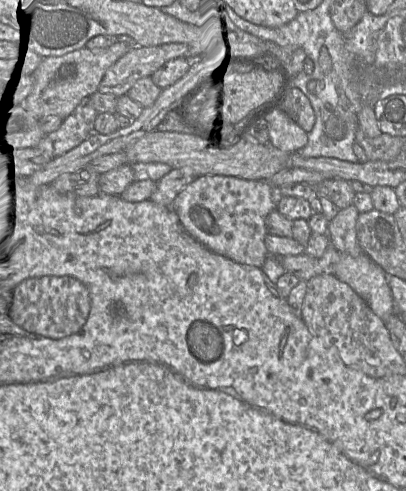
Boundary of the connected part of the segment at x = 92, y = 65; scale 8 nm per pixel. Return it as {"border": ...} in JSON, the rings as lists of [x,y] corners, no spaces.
{"border":[[[119,39],[106,49],[85,48],[61,57],[44,58],[43,69],[36,82],[36,99],[29,111],[35,118],[42,120],[48,116],[66,119],[85,98],[98,91],[98,86],[106,71],[133,46],[131,39]]]}

